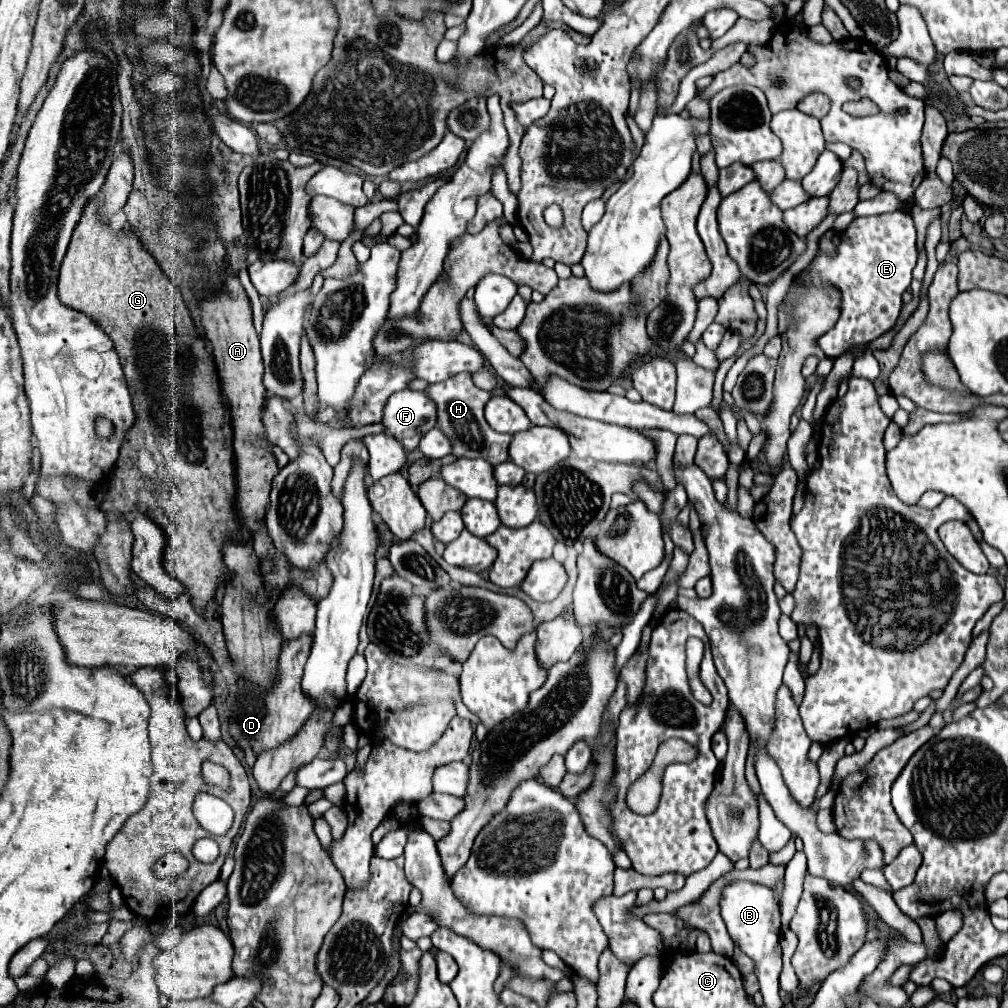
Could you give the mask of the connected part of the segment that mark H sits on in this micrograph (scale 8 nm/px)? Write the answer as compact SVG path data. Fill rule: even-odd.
M459 373L455 377L449 377L447 381L433 383L425 389L425 393L429 395L429 399L433 399L433 403L437 407L437 425L445 433L445 437L449 437L451 453L457 459L461 459L461 457L467 457L467 459L483 457L491 465L499 465L499 463L509 459L507 447L509 447L511 435L497 433L487 425L485 417L483 417L483 407L491 399L491 393L479 389L473 383L469 373Z

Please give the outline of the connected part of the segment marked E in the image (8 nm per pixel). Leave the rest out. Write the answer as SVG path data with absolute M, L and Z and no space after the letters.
M905 211L855 219L843 233L835 253L817 253L811 265L797 277L801 285L837 289L841 293L841 315L831 331L817 339L827 357L835 359L851 345L871 343L889 331L903 307L901 295L911 285L911 271L917 263L915 227Z

